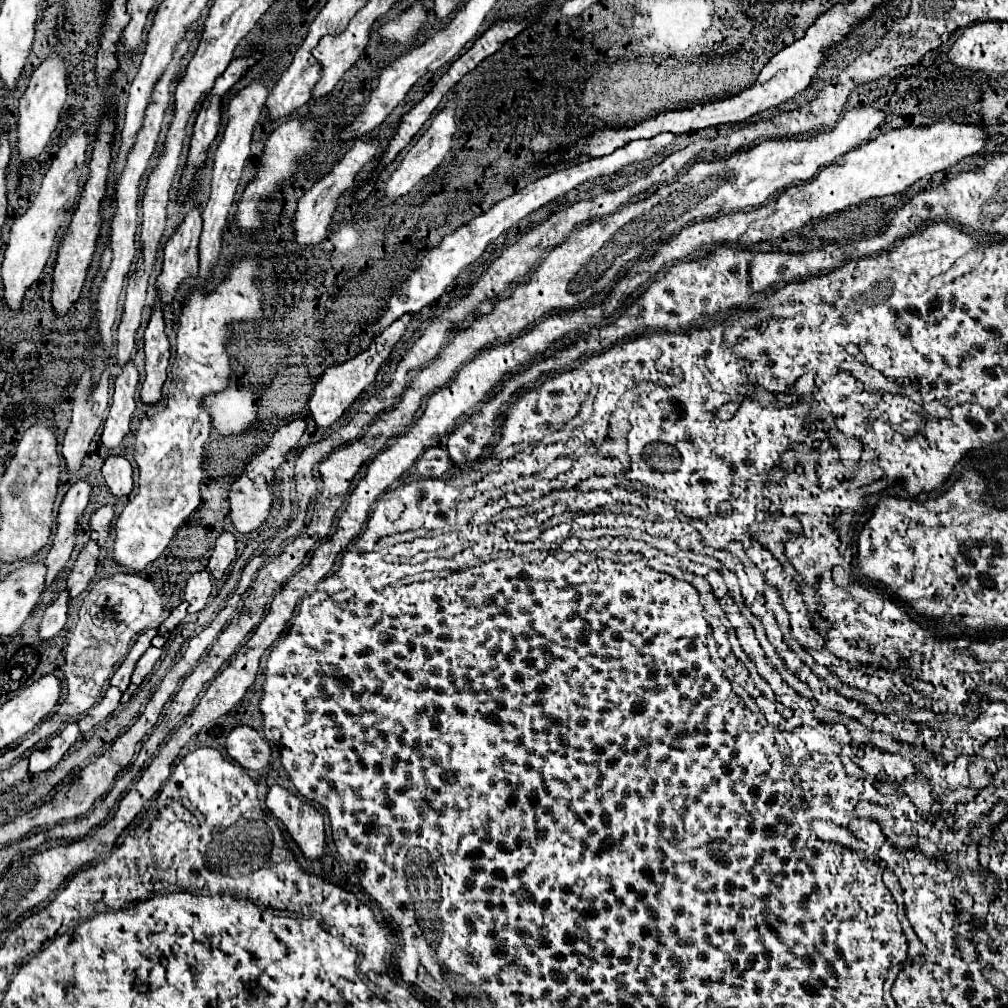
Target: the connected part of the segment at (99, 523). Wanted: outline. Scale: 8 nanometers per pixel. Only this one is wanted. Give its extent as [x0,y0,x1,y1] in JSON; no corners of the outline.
[91,505,115,547]

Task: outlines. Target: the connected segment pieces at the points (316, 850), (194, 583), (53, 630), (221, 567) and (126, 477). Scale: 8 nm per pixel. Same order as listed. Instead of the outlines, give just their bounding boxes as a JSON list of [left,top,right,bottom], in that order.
[[267,785,325,859],[185,573,211,613],[39,591,69,639],[209,532,237,579],[101,455,133,497]]

